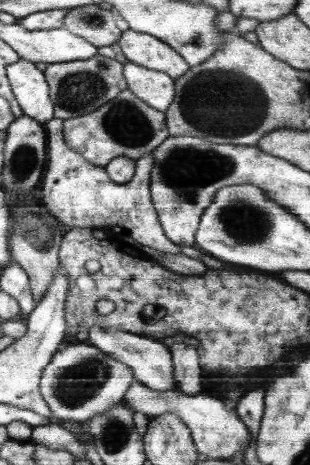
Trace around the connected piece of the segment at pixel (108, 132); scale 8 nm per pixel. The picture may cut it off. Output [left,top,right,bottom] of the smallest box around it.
[62,90,171,167]

